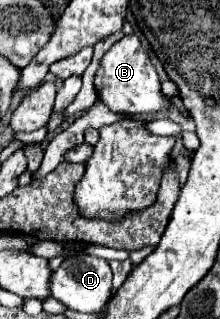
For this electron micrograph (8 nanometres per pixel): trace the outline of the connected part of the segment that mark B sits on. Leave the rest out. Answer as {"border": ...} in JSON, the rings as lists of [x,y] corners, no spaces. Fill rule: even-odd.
{"border":[[[124,36],[118,40],[102,58],[102,64],[96,72],[94,86],[98,98],[112,110],[120,114],[152,114],[162,110],[168,100],[160,90],[160,78],[156,68],[152,66],[146,50],[142,48],[138,36]]]}

